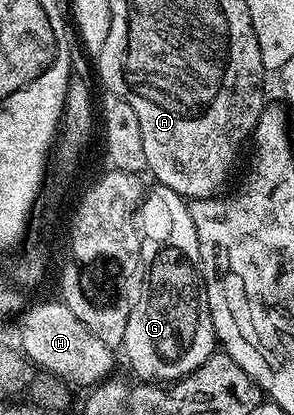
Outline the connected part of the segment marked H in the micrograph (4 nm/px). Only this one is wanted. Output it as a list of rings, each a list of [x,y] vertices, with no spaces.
[[[61,300],[31,304],[21,314],[20,320],[22,322],[18,325],[18,337],[22,340],[21,352],[39,370],[47,369],[50,372],[47,374],[55,378],[65,382],[75,381],[78,385],[86,385],[85,387],[93,387],[115,372],[115,350],[96,339],[96,335],[92,335],[92,331],[88,331],[88,327],[84,327],[84,323],[80,323],[80,319],[76,319],[76,315],[72,315],[70,308],[63,305]]]

